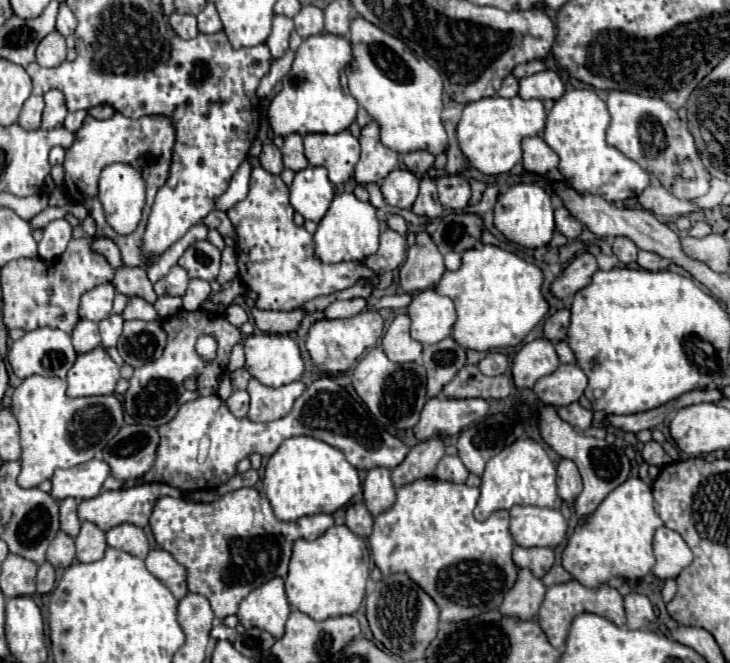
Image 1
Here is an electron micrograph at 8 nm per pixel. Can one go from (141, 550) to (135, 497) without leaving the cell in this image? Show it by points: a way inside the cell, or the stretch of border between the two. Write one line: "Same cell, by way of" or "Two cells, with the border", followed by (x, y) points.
Two cells, with the border (106, 532), (123, 523), (130, 523), (146, 530)

